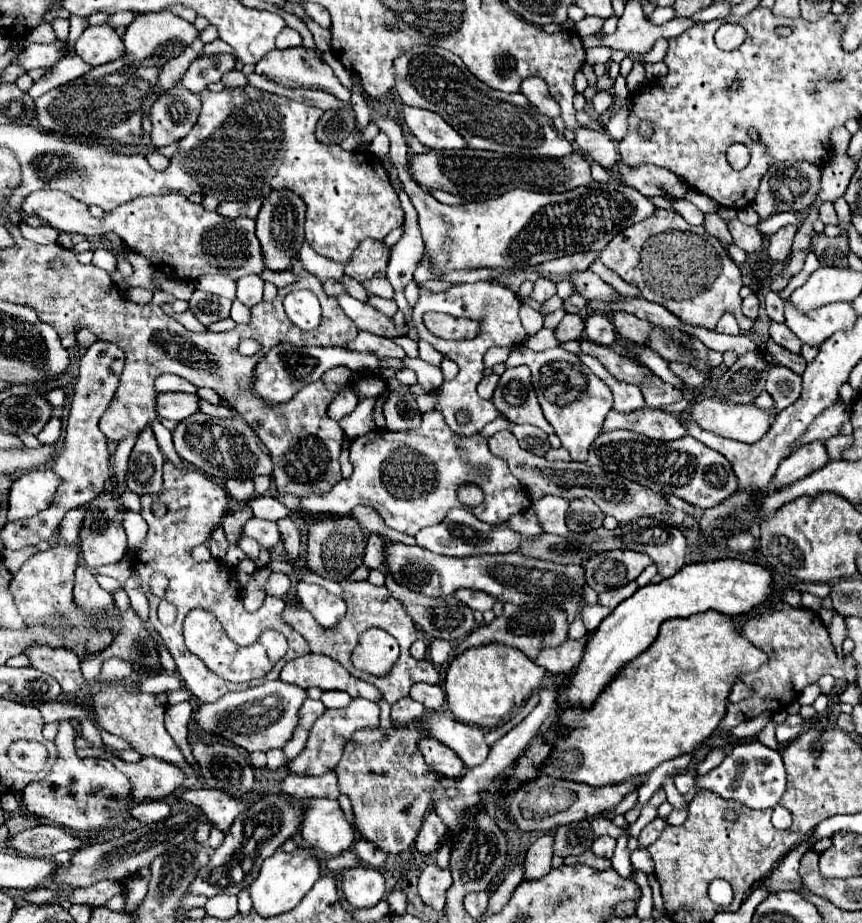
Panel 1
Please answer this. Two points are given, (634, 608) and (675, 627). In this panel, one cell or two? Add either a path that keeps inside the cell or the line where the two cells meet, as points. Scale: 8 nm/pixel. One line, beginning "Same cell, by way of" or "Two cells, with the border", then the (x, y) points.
Two cells, with the border (640, 655), (658, 637), (660, 626), (664, 620), (693, 616), (694, 614), (711, 610)

